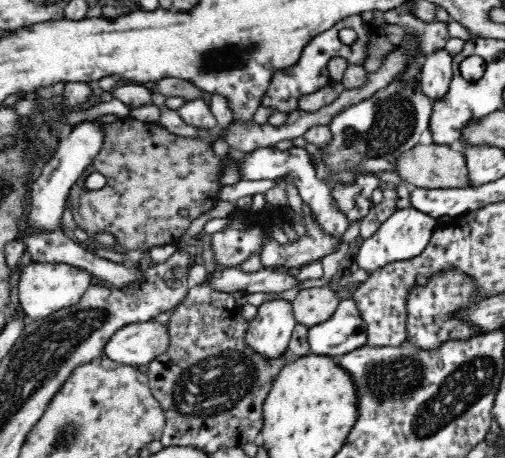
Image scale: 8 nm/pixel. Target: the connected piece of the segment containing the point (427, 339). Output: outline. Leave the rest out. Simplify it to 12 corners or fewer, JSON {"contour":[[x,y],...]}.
{"contour":[[456,267],[406,297],[406,340],[432,351],[483,336],[463,311],[484,298]]}

